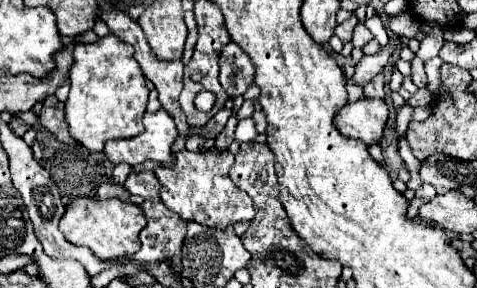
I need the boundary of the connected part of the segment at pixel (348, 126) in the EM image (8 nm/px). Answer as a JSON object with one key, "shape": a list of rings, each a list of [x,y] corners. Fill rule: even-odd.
{"shape":[[[359,98],[357,102],[347,102],[341,112],[335,114],[335,128],[349,136],[363,140],[365,144],[377,144],[383,136],[383,126],[387,122],[389,108],[385,100],[379,98]]]}

